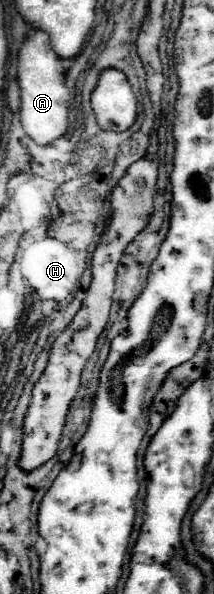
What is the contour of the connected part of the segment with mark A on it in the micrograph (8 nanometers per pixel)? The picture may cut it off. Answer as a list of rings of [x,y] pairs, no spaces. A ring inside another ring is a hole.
[[[35,32],[29,36],[19,50],[19,88],[21,88],[21,126],[27,136],[39,144],[49,146],[69,130],[69,90],[65,86],[65,74],[69,64],[53,52],[49,36]]]

